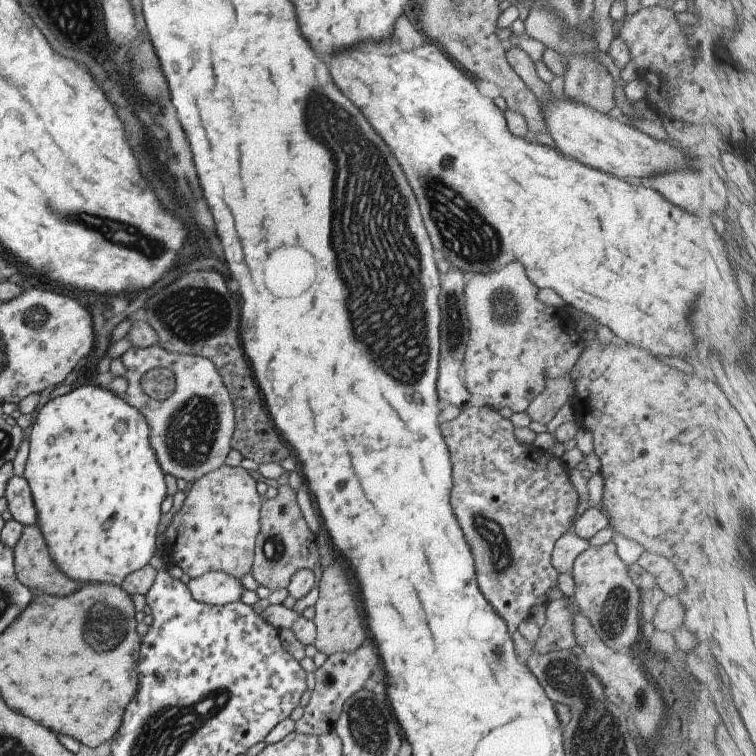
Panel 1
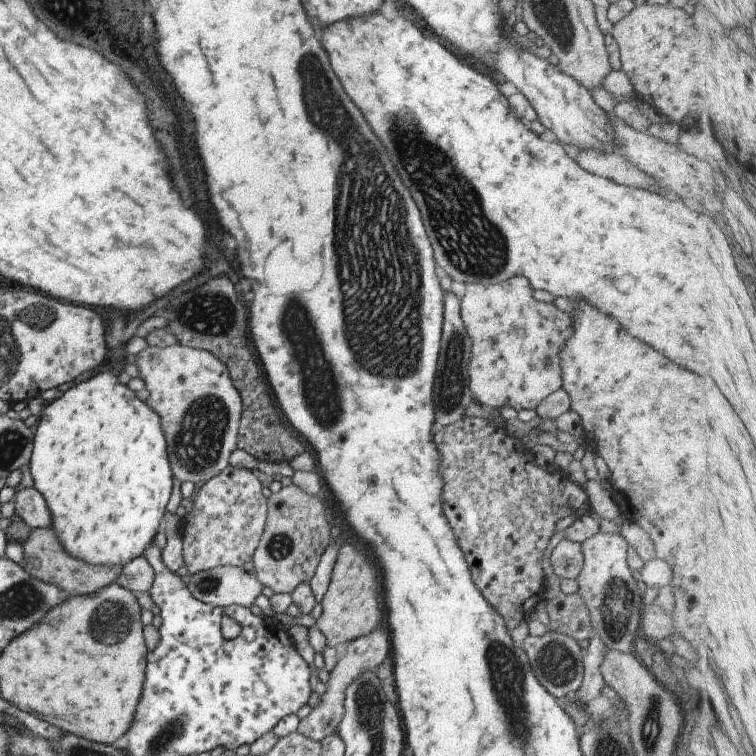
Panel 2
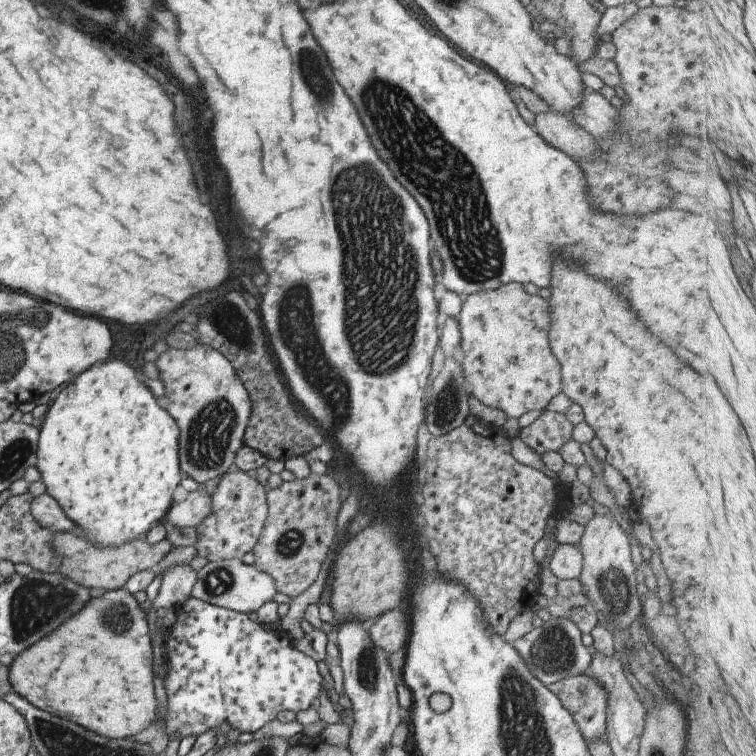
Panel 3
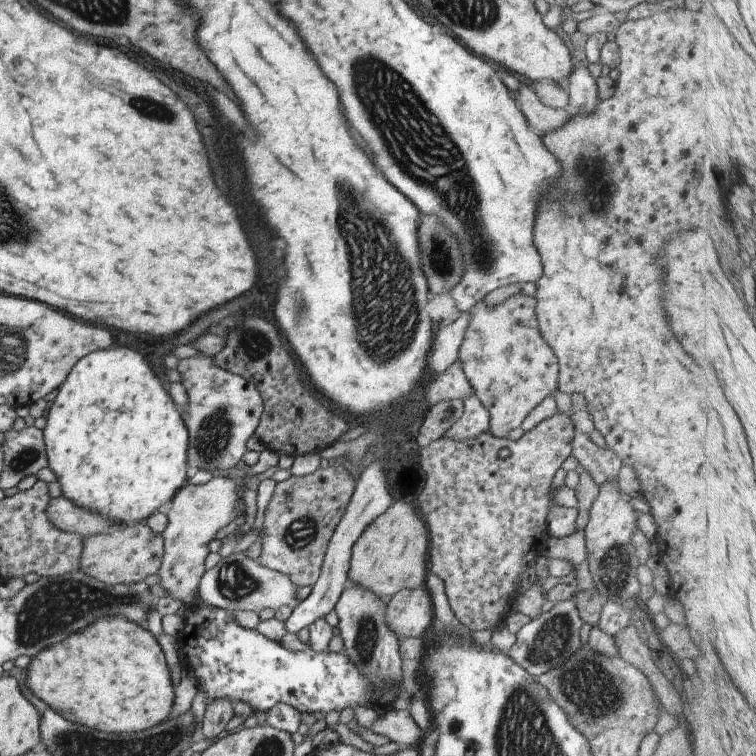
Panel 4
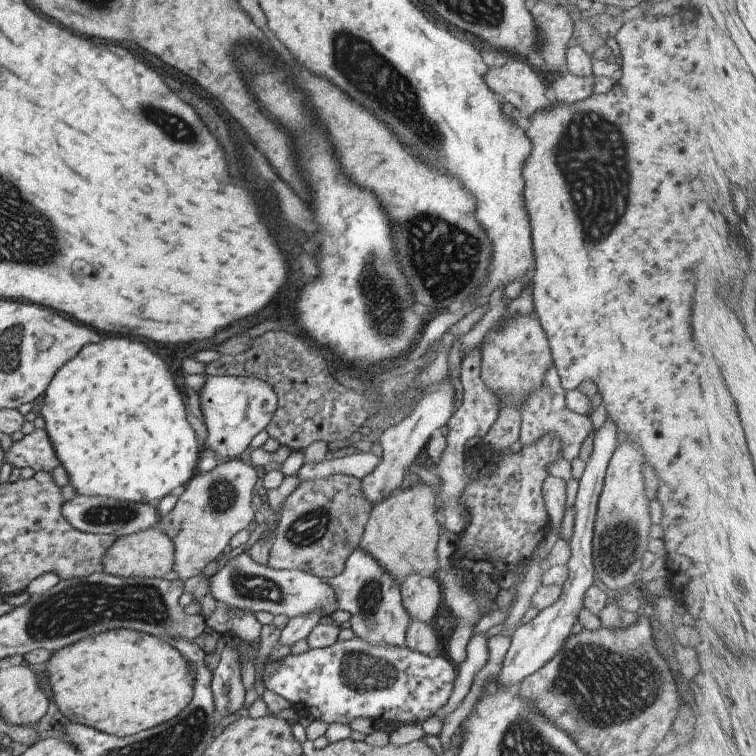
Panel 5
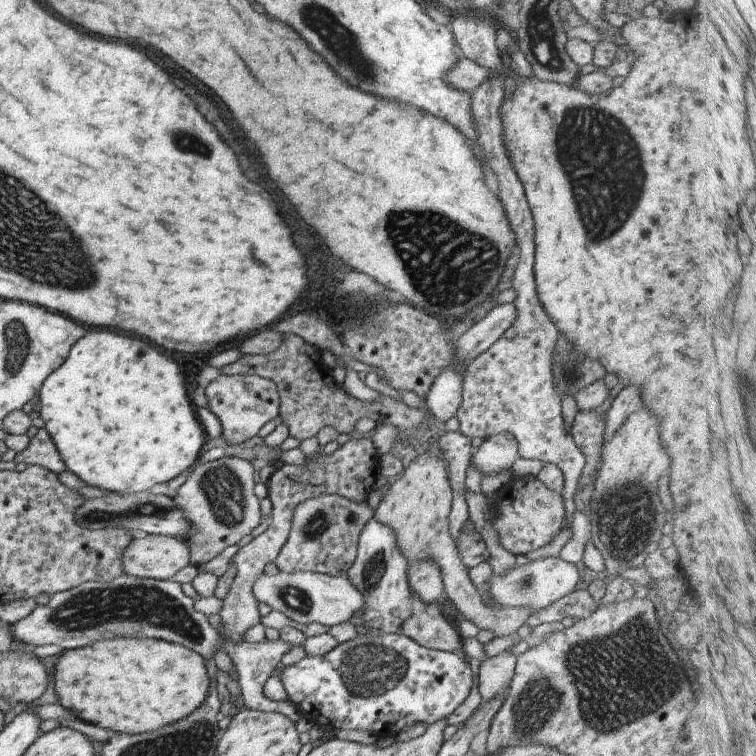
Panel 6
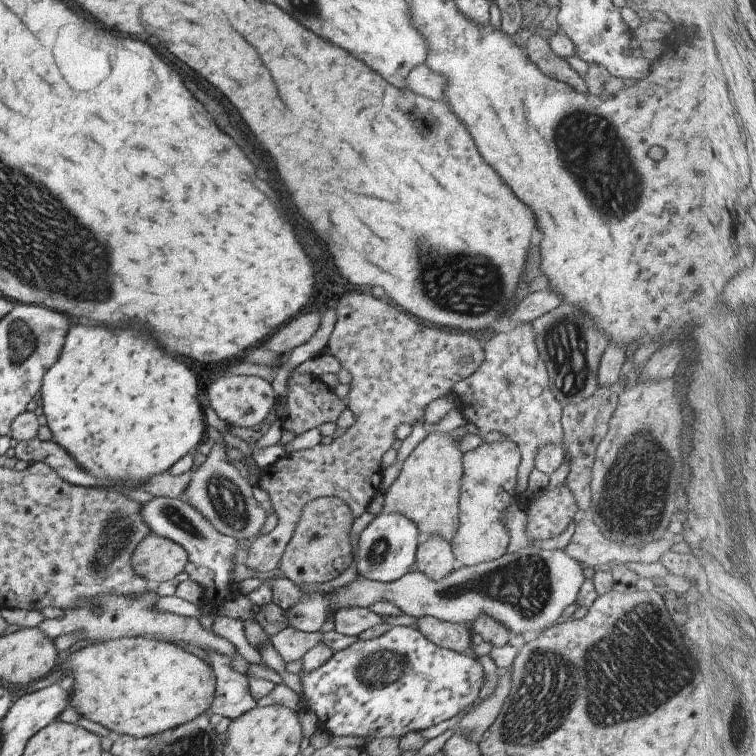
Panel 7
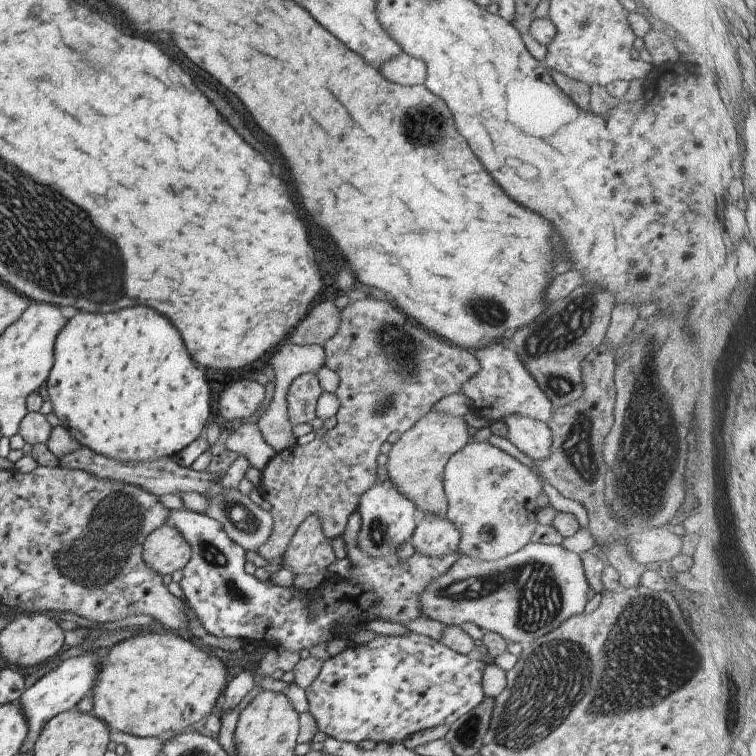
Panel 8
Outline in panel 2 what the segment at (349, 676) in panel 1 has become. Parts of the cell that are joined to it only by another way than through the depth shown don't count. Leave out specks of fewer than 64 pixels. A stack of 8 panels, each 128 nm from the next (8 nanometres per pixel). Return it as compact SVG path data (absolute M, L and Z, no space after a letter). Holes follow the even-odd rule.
M377 626L368 636L362 636L342 646L338 662L330 671L329 680L326 682L326 691L320 696L319 705L312 708L310 714L300 720L297 731L312 740L320 740L329 734L334 734L344 716L346 687L350 686L350 682L354 682L362 672L377 669L378 662L384 662L388 652L390 652L390 632L386 630L386 626Z

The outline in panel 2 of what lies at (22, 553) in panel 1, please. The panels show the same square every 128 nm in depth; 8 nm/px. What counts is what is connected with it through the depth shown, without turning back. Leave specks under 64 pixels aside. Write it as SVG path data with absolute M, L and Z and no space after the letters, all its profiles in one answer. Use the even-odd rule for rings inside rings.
M29 528L30 536L23 545L24 561L22 568L26 570L28 576L34 576L46 584L58 586L60 590L69 595L84 595L96 592L98 588L104 588L108 584L115 582L116 576L122 568L112 568L107 566L90 566L82 564L82 560L74 560L68 552L62 548L62 543L58 536L54 536L51 528Z

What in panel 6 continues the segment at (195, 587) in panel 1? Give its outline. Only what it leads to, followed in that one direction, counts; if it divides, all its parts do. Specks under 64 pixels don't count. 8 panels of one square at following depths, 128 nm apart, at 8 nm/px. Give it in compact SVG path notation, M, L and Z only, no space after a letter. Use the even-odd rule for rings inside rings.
M279 571L275 576L263 574L253 587L254 597L258 602L267 603L272 610L284 613L296 624L321 624L332 627L348 621L353 613L361 610L366 604L366 594L353 585L347 575L338 577L319 573L301 572L284 573Z

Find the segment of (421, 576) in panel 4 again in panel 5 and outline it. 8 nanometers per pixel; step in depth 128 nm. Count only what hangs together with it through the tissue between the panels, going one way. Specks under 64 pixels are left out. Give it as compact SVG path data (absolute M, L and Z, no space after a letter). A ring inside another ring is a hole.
M426 483L388 496L371 509L358 548L368 552L399 584L413 574L436 578L440 570L436 548L444 530L439 500L439 488Z

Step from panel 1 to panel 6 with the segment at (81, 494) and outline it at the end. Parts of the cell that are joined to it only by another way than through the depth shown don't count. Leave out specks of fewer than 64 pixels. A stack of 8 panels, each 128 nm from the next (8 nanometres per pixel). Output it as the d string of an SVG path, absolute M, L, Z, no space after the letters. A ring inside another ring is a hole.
M90 330L74 344L68 358L44 380L40 395L40 417L62 461L86 485L120 495L149 491L191 470L199 461L205 432L188 398L178 364L162 356L140 338L110 330Z

